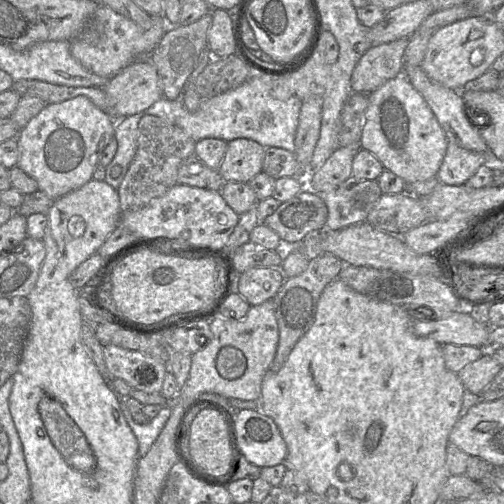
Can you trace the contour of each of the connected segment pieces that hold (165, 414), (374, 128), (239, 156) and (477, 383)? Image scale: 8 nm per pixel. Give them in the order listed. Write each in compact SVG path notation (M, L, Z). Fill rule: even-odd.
M120 400L120 406L126 421L138 440L138 456L141 458L147 454L155 440L160 435L171 415L171 409L170 407L162 407L158 415L151 419L148 424L140 425L135 422L131 411L123 400Z
M400 73L368 94L360 148L370 151L383 167L407 184L435 177L445 156L448 140L423 96Z
M238 138L229 141L218 169L223 180L248 183L262 172L265 149L264 146L251 139Z
M486 351L478 360L469 363L457 375L465 389L481 395L494 377L501 370L491 351Z

